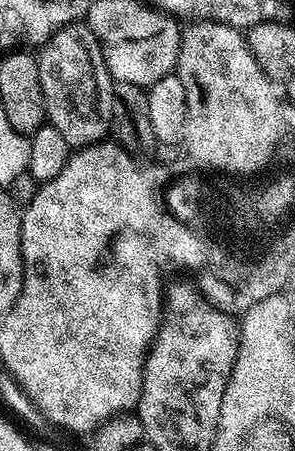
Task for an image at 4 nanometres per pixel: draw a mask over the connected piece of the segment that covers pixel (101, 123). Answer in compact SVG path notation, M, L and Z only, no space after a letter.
M71 24L55 30L50 40L39 47L38 76L47 121L62 132L69 148L94 145L112 134L116 88L104 63L102 48L87 24Z

